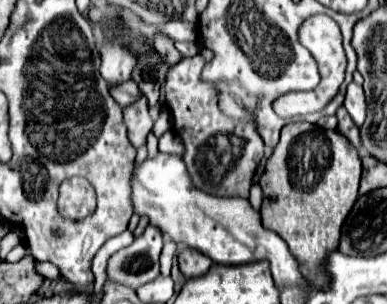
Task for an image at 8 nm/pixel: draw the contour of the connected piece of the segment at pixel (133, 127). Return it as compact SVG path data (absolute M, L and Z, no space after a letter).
M144 97L140 101L136 101L134 105L130 105L130 107L124 109L124 123L128 127L128 139L130 139L130 143L136 149L142 147L146 143L148 133L152 131L152 125L154 125L154 119L150 117L148 103L146 103Z

